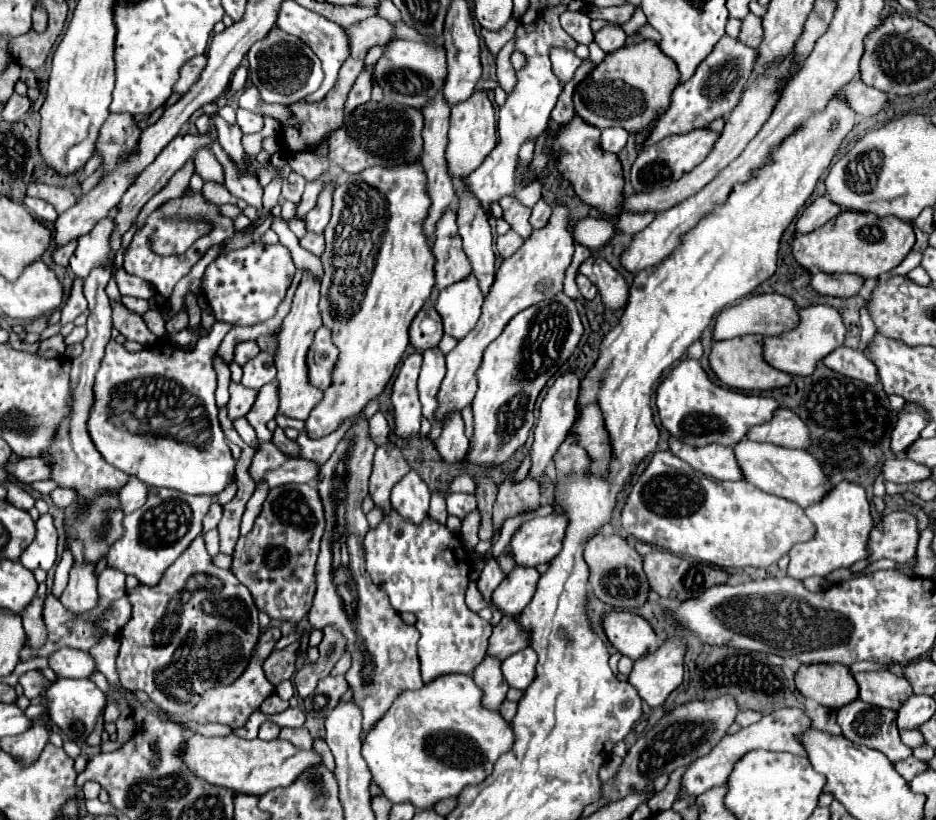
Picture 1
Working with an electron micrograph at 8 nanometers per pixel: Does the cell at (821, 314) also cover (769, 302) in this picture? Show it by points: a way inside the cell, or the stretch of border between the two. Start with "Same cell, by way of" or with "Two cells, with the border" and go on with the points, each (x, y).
Two cells, with the border (765, 338), (780, 336), (781, 334), (787, 333), (788, 331), (795, 330), (795, 328), (800, 324), (801, 308)

